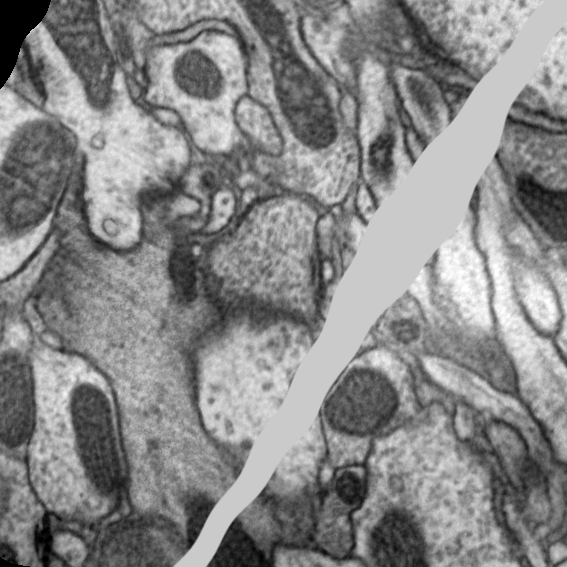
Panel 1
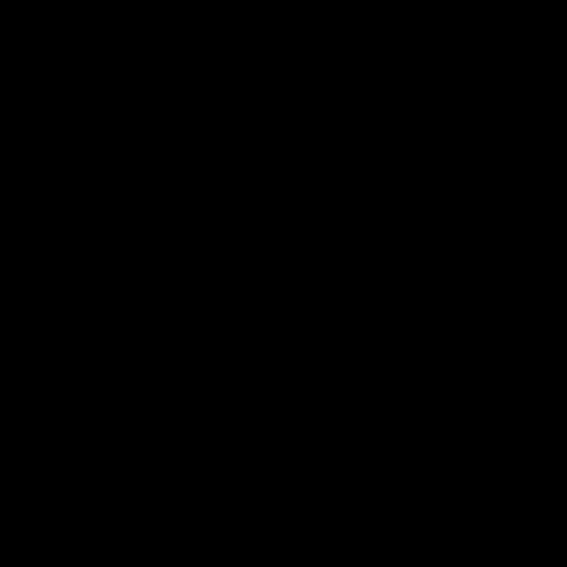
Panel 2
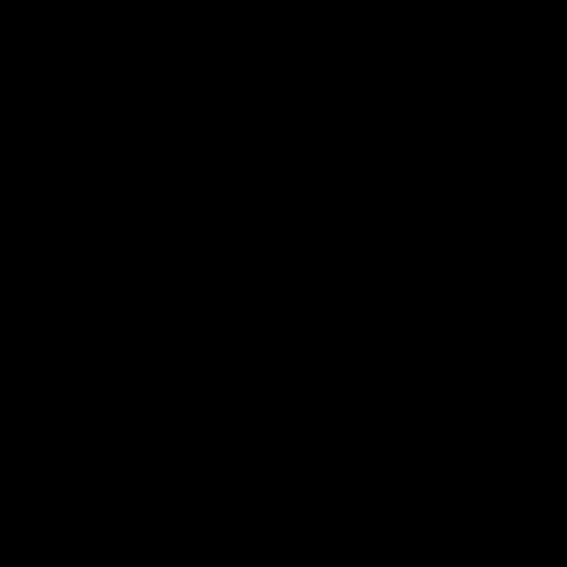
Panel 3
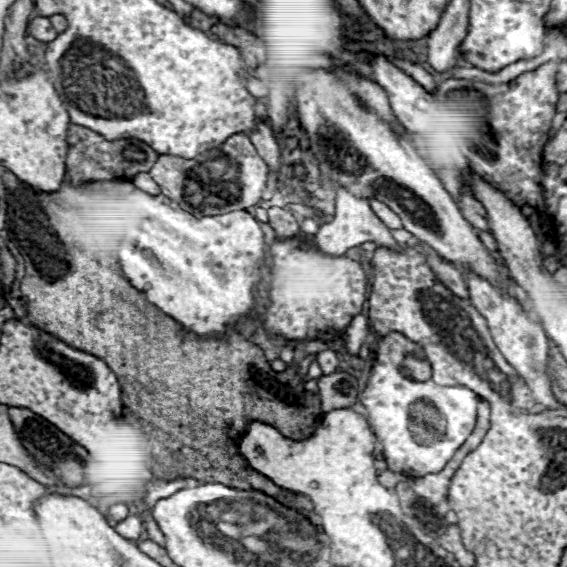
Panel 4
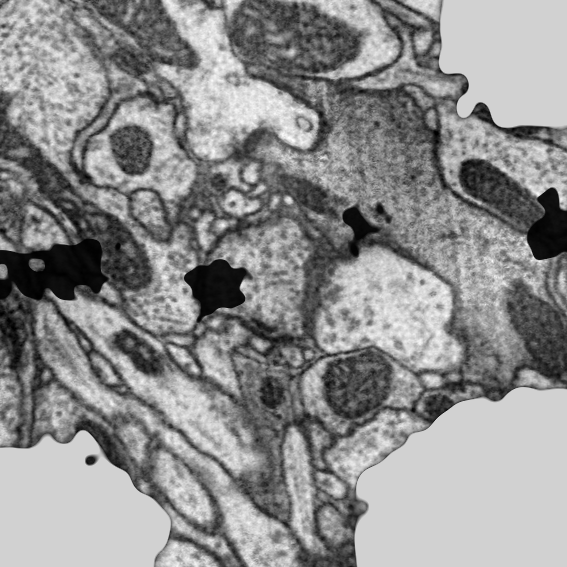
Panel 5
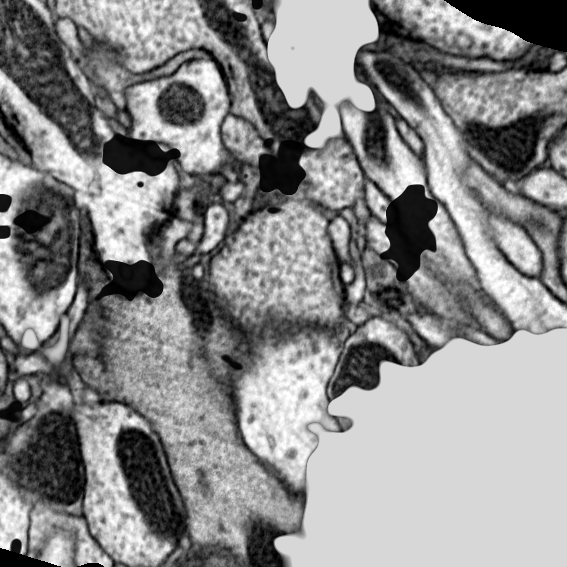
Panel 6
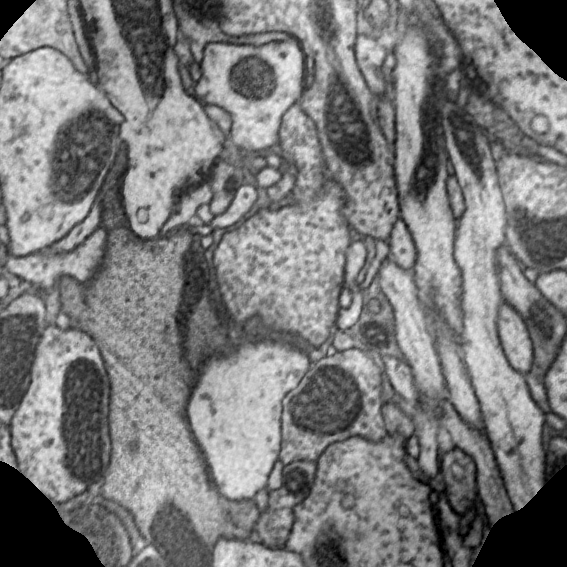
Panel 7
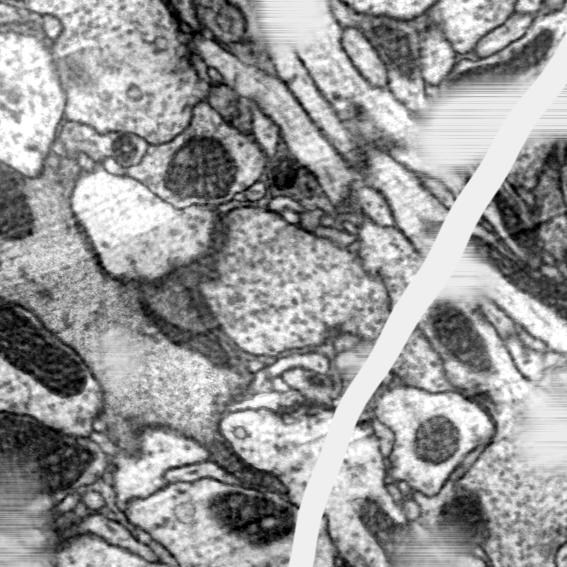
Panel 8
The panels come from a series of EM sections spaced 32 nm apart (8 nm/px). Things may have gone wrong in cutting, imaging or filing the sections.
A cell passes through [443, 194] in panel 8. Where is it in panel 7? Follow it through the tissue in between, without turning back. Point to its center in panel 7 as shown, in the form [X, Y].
[454, 193]

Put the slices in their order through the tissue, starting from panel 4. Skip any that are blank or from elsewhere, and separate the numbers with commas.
4, 5, 1, 6, 7, 8

